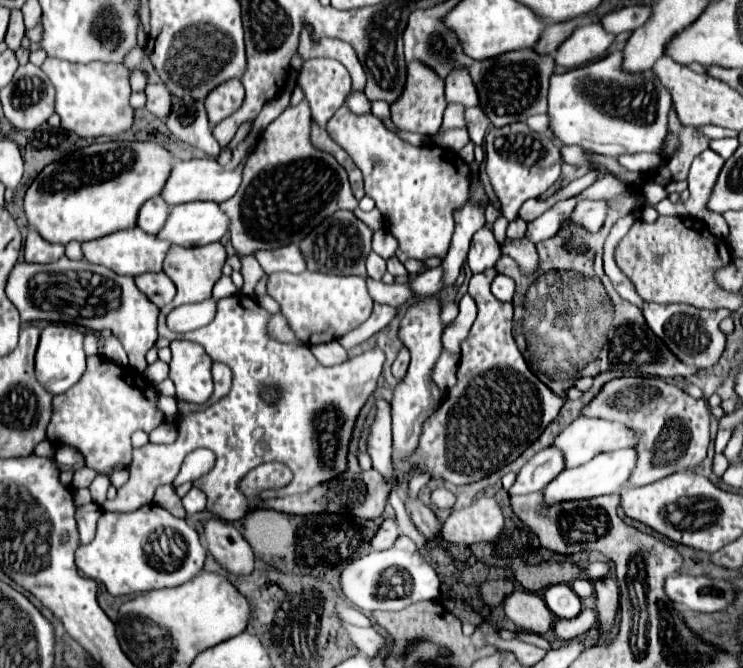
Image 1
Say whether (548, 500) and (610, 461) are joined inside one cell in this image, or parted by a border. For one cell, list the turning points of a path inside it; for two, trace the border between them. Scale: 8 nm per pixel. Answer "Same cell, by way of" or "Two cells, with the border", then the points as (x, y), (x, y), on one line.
Same cell, by way of (580, 484)

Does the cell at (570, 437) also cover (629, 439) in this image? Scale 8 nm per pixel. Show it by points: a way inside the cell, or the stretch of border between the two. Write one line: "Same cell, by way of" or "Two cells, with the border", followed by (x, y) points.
Same cell, by way of (600, 435)

